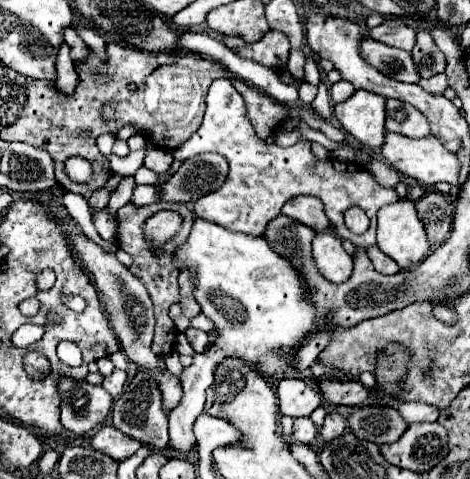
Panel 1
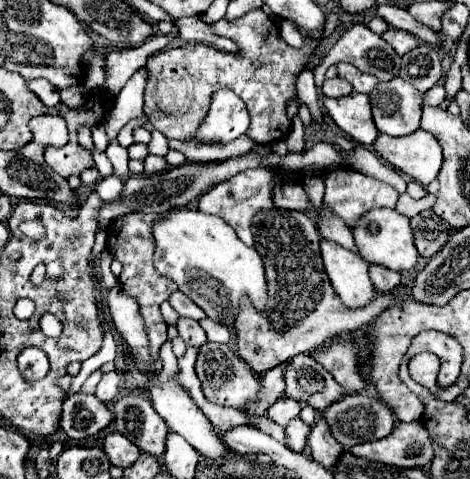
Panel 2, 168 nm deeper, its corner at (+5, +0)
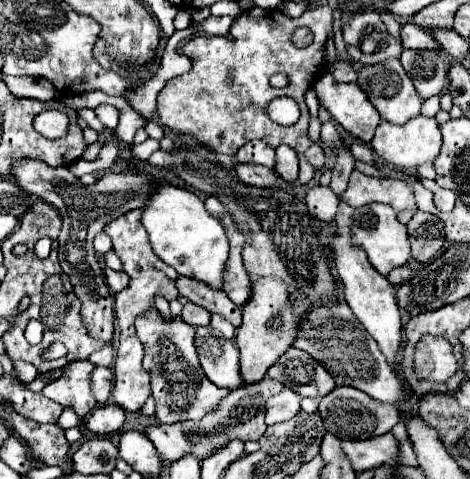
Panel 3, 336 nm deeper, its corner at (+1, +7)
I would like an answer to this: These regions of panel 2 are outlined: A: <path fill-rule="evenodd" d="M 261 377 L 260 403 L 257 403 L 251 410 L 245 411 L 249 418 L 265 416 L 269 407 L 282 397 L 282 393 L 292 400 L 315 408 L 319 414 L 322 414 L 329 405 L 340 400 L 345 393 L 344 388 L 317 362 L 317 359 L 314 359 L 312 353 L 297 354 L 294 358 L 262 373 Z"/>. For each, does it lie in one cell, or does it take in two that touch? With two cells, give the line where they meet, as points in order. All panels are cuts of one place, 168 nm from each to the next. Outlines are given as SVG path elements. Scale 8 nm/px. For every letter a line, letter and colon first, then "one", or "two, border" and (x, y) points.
A: two, border (289, 360), (288, 367), (283, 374), (285, 382), (284, 392)

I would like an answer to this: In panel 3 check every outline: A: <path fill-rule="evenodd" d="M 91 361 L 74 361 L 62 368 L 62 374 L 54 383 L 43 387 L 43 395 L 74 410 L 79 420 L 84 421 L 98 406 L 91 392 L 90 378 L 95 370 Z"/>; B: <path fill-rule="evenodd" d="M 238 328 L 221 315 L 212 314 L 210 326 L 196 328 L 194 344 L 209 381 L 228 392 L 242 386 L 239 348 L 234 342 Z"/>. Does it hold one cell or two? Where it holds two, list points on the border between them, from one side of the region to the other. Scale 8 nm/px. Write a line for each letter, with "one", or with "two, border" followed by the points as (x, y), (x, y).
A: one
B: two, border (209, 326), (221, 333), (233, 340)

